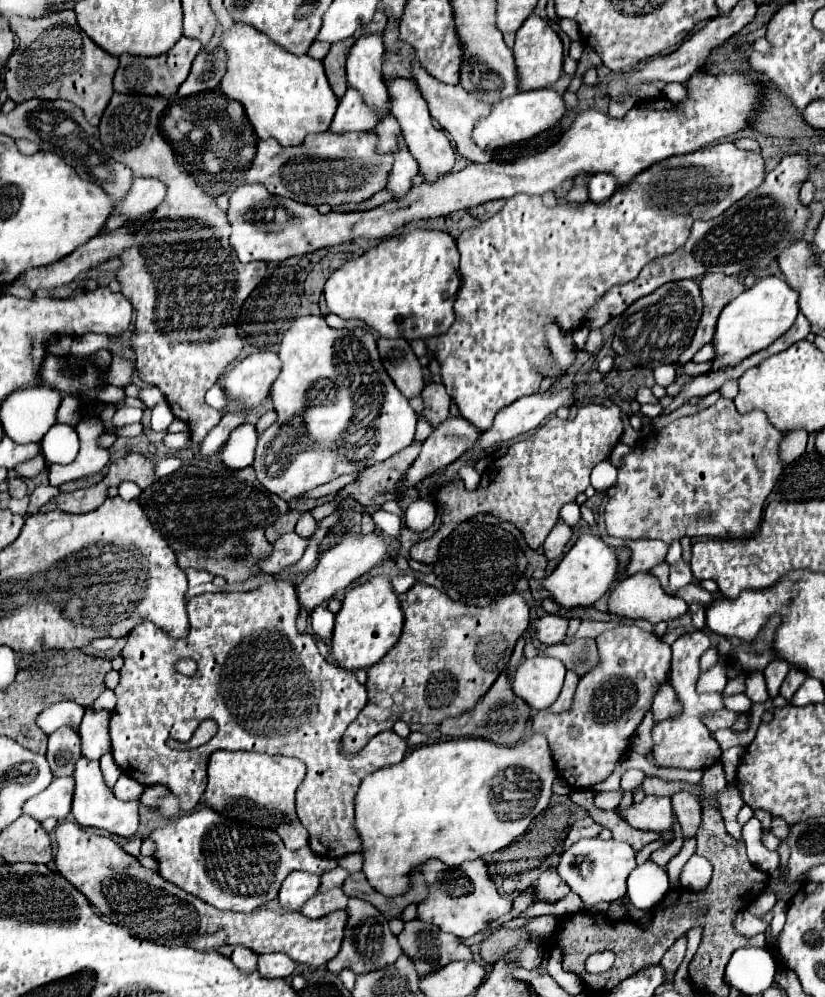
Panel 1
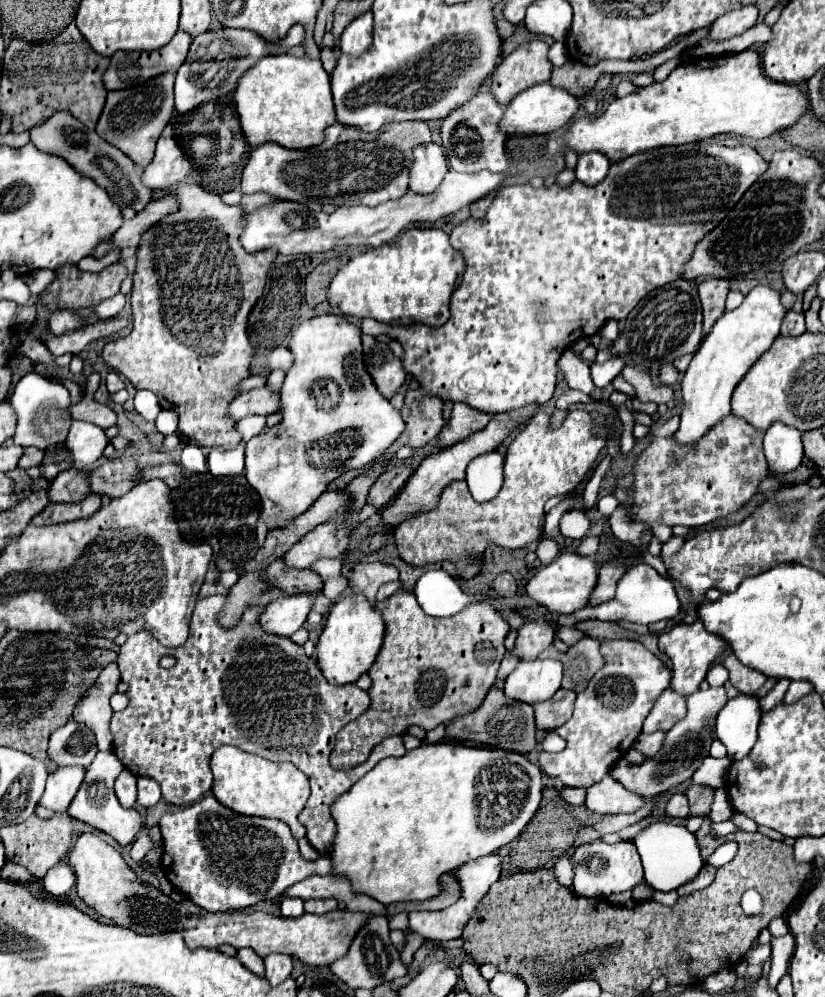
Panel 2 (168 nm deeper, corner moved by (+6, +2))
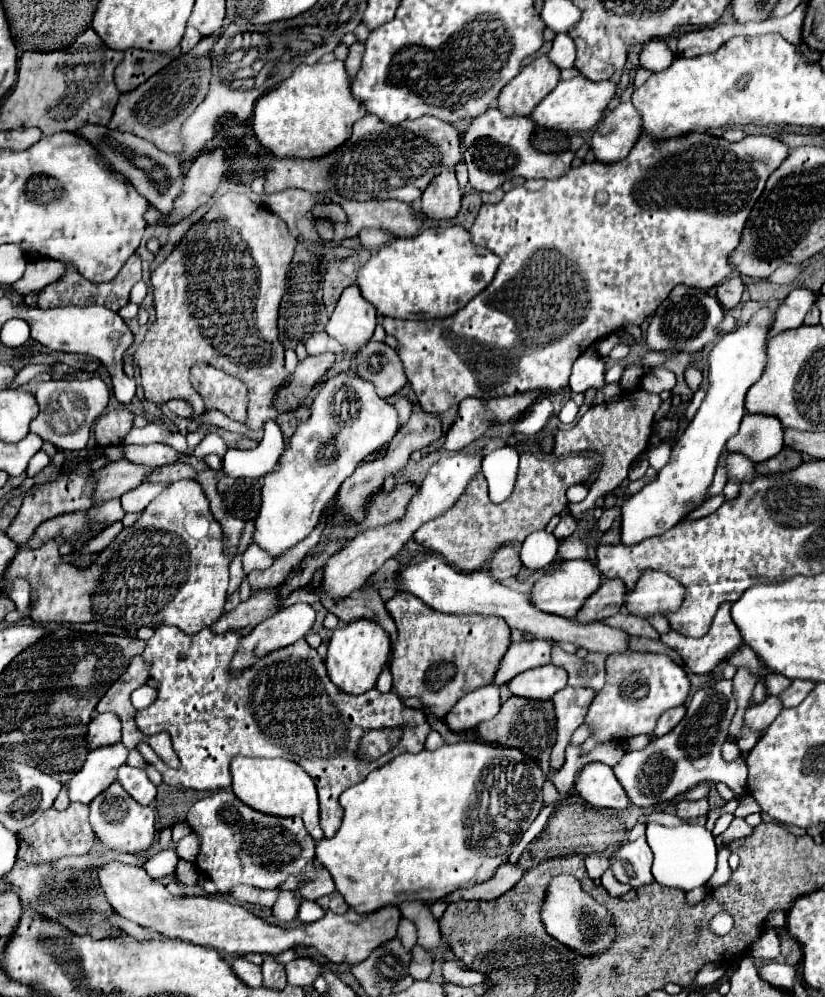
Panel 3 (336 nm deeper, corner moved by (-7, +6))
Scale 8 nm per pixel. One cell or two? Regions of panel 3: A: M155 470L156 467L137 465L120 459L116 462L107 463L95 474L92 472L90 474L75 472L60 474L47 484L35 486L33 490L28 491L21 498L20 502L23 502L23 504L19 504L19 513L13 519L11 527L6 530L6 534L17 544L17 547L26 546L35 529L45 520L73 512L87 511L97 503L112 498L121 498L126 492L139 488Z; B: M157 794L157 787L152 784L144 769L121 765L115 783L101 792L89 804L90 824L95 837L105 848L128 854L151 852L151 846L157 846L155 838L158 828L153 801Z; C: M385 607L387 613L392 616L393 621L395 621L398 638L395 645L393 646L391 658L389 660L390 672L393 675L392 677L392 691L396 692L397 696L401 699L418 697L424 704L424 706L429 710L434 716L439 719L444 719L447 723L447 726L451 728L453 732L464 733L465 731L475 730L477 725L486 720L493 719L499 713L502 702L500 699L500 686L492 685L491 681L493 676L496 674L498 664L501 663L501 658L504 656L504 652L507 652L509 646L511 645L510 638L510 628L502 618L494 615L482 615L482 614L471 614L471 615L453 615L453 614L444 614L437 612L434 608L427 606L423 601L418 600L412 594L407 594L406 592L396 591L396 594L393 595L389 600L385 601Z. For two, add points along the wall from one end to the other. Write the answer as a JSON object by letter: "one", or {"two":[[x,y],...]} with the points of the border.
{"A":{"two":[[95,474],[92,492],[92,502],[94,504]]},"B":{"two":[[117,780],[142,805],[152,806]]},"C":{"two":[[490,684],[482,685],[469,691],[444,718]]}}

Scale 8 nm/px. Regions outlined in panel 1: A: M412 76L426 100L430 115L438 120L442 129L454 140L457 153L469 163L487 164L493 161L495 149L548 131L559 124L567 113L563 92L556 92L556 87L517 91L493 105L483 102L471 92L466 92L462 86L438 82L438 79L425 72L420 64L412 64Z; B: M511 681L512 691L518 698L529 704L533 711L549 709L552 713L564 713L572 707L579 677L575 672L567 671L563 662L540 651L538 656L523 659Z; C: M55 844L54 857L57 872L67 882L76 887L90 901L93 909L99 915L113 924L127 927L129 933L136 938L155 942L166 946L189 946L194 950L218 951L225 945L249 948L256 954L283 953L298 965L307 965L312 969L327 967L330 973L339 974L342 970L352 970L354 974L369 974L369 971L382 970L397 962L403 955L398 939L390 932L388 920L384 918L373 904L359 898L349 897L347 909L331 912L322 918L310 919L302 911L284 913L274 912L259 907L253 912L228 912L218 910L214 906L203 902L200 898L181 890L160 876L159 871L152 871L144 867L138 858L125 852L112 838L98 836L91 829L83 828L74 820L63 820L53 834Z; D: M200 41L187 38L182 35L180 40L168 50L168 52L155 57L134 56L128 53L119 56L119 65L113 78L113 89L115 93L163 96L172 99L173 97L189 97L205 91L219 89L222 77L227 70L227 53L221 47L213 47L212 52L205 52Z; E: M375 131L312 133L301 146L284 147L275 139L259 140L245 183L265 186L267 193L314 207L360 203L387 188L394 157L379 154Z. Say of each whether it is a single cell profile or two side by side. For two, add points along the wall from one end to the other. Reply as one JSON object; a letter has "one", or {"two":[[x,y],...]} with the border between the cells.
{"A":{"two":[[493,105],[489,113],[476,123],[472,130],[472,138],[479,147],[494,149]]},"B":{"two":[[567,671],[557,698],[549,708]]},"C":{"two":[[347,909],[340,948],[326,965]]},"D":{"two":[[201,48],[191,61],[189,72],[178,86],[176,95]]},"E":"one"}

